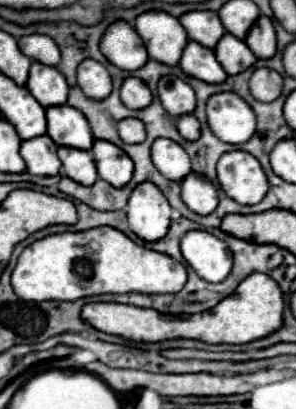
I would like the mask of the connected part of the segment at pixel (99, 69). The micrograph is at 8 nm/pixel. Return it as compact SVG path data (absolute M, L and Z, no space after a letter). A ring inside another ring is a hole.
M85 59L79 65L79 69L77 69L77 85L81 87L85 97L89 97L93 101L101 101L113 89L107 69L95 59Z

